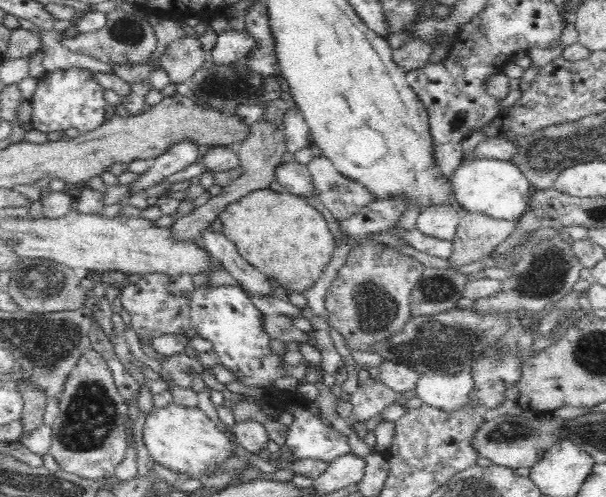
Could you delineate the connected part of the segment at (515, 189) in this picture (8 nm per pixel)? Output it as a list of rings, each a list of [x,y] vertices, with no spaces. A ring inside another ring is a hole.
[[[468,159],[450,175],[452,189],[457,202],[465,213],[484,214],[496,220],[518,222],[529,208],[532,188],[522,171],[510,161],[490,159]]]

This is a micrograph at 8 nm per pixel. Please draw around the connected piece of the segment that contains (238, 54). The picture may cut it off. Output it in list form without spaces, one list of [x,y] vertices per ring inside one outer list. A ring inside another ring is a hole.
[[[222,24],[217,26],[217,39],[212,49],[212,63],[228,64],[250,56],[258,48],[258,39],[245,31],[235,31]]]

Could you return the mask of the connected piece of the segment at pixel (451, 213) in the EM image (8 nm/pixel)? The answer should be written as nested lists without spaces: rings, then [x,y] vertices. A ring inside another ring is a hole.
[[[425,206],[417,219],[418,231],[430,238],[452,241],[463,214],[456,206]]]

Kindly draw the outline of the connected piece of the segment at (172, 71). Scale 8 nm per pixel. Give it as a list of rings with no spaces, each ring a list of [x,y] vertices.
[[[186,35],[167,46],[161,66],[172,83],[182,84],[204,64],[204,52],[198,38]]]

